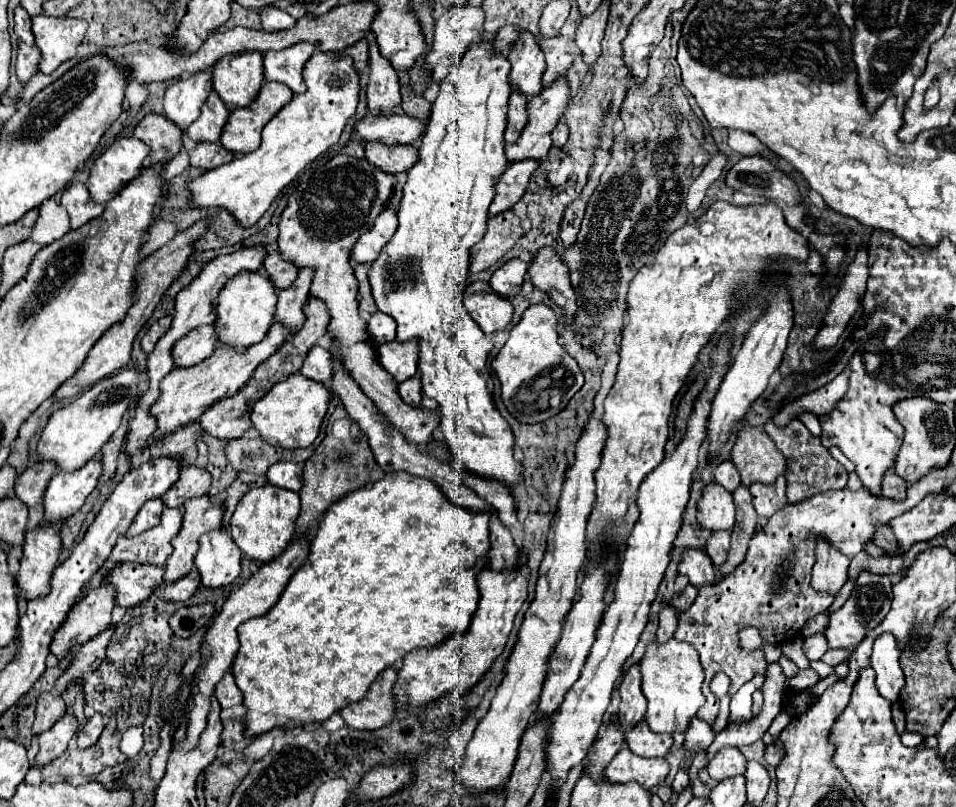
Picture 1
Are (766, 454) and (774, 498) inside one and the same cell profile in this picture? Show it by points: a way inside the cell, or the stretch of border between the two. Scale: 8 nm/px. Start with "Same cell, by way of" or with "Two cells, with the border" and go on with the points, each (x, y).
Two cells, with the border (749, 488), (755, 483), (773, 486), (773, 483), (779, 477), (785, 477)

